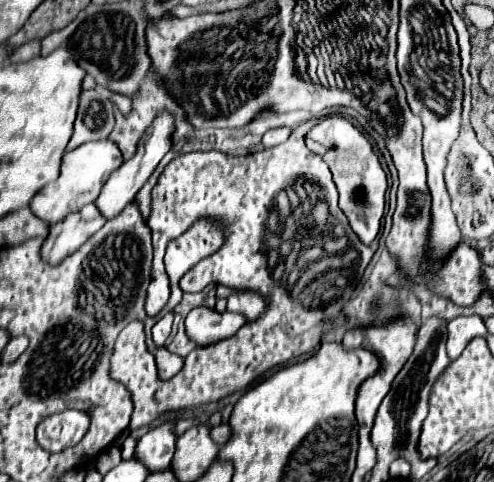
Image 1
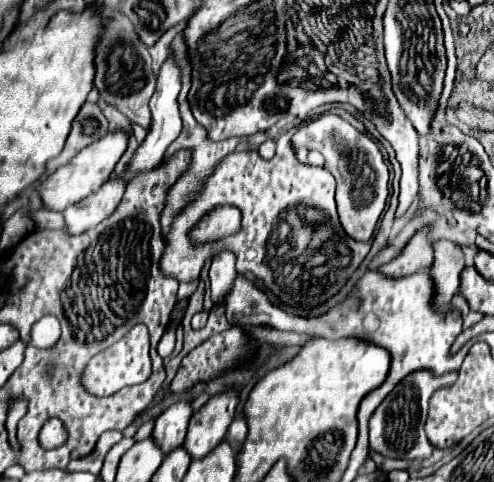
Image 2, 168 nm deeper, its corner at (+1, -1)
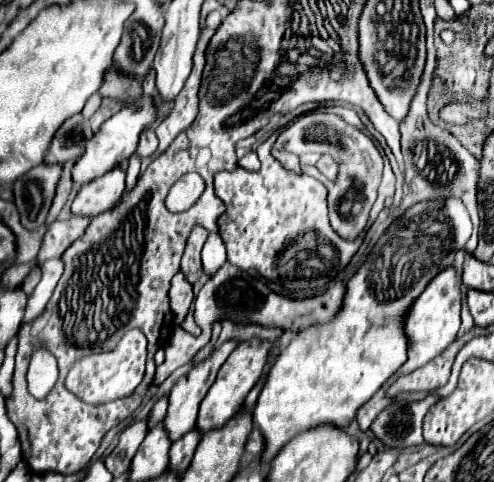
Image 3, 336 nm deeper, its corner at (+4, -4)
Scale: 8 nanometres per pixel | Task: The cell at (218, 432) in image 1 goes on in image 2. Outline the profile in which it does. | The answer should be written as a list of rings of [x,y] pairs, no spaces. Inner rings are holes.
[[[236,418],[232,422],[232,426],[228,428],[228,434],[226,434],[226,440],[236,446],[236,444],[242,444],[246,440],[246,434],[248,434],[248,428],[246,428],[246,420],[244,418]]]

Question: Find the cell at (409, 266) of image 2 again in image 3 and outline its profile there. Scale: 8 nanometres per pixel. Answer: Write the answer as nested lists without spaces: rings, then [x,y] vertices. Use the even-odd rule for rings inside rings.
[[[459,199],[417,203],[407,209],[397,221],[393,221],[387,233],[371,249],[367,261],[349,279],[341,313],[331,323],[299,331],[271,367],[269,379],[265,381],[253,409],[253,423],[257,423],[265,439],[265,447],[259,457],[261,463],[271,463],[271,459],[275,459],[283,445],[287,445],[293,437],[307,429],[315,429],[319,425],[333,425],[339,429],[349,427],[349,423],[355,419],[357,409],[367,403],[379,391],[379,387],[407,361],[403,317],[409,305],[415,301],[415,297],[421,295],[421,291],[439,271],[451,267],[455,251],[463,249],[469,237],[471,219]]]

